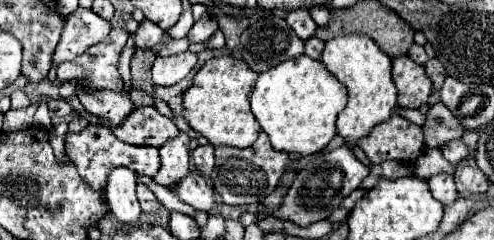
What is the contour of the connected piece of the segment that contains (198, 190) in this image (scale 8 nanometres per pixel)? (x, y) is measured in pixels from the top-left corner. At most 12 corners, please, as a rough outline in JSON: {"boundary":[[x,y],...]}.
{"boundary":[[197,170],[169,190],[185,204],[209,212],[213,188]]}

